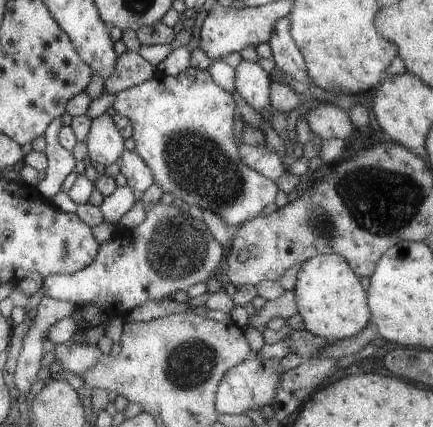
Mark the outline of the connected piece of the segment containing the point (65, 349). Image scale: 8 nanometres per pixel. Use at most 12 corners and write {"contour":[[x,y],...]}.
{"contour":[[98,344],[56,345],[54,364],[82,376],[103,354]]}

